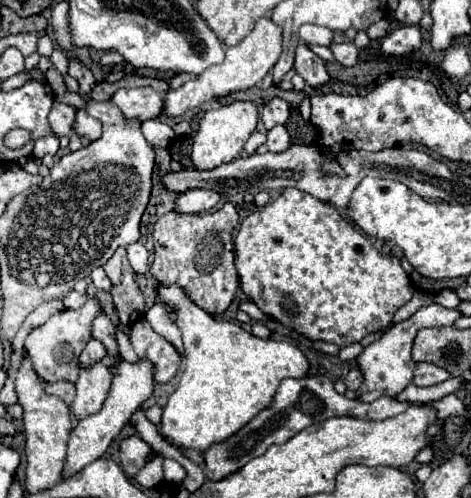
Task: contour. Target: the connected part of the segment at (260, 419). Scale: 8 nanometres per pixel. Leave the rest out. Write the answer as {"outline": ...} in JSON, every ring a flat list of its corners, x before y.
{"outline":[[316,374,316,376,304,376,304,378,286,378,280,382,278,396,274,396,272,404,264,408,254,420,250,420,240,432,230,436,228,440,210,446,204,452,204,462,206,462,206,472,210,480,220,480,236,470,240,470,248,460,262,456,272,444,284,444,284,440,290,440,294,434,300,430,324,422,334,416,354,416,362,420,384,420,392,418,406,408,414,406,412,402,400,402,390,396,382,396,380,400,374,400,372,404,364,404,360,400,348,400,346,396,338,394,334,390,334,384,330,378]]}

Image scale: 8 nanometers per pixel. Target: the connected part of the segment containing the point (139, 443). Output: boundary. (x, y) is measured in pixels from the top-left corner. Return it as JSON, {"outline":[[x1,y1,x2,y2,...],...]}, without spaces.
{"outline":[[128,436,120,442,120,464,130,478,134,478,140,468,144,468,152,454,154,450,138,436]]}

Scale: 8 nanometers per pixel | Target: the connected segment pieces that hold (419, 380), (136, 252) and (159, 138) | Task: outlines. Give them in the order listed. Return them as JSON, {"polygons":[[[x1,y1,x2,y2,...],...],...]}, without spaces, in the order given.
{"polygons":[[[420,362,414,370,414,384,416,386,434,386,448,380,450,374,446,368,440,368,432,362]],[[134,242,128,246,128,262,136,274,148,272,148,250,142,242]],[[158,118,146,120,146,122,142,124,142,132,144,132,146,140,148,140,152,146,156,146,156,148,158,148,158,146,166,148,166,146,170,144,170,140,174,140,174,130,172,130,168,124,160,122]]]}

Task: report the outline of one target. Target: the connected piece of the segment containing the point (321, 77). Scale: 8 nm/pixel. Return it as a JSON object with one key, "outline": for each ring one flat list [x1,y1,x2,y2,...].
{"outline":[[298,44,298,48,296,48,294,70,312,88,320,88,322,84,330,82,330,76,328,76,326,68,324,68,324,62,306,44]]}

